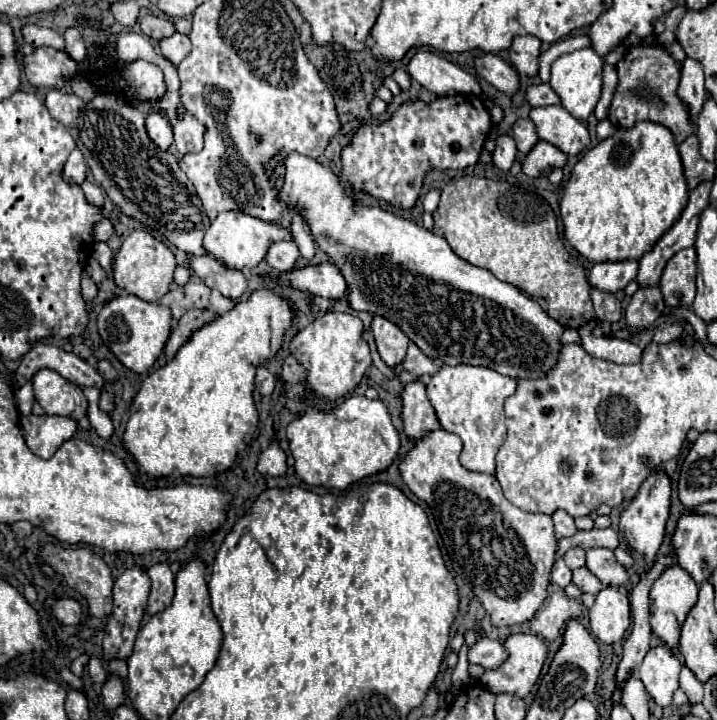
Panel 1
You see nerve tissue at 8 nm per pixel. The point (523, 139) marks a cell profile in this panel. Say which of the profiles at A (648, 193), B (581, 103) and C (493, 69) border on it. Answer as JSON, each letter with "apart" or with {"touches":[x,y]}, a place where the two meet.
{"A":"apart","B":"apart","C":"apart"}

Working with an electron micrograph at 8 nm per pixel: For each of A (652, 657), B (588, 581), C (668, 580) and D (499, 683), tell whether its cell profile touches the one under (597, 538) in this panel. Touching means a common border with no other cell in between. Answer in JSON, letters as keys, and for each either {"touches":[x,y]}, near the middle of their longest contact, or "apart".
{"A":"apart","B":"apart","C":"apart","D":"apart"}

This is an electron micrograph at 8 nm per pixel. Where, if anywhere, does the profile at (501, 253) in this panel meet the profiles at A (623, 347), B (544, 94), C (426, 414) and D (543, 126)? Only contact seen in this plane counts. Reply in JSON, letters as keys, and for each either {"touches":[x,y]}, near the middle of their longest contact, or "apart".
{"A":{"touches":[586,322]},"B":"apart","C":"apart","D":"apart"}

